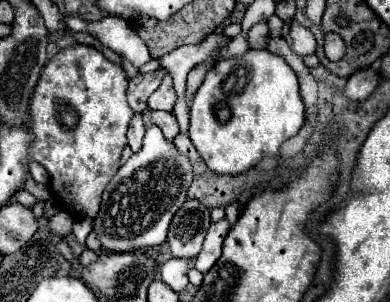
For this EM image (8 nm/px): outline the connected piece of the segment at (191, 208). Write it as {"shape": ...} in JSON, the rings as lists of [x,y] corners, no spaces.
{"shape":[[[186,200],[170,222],[168,244],[174,258],[196,258],[210,228],[210,210],[198,200]]]}

